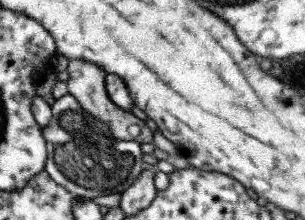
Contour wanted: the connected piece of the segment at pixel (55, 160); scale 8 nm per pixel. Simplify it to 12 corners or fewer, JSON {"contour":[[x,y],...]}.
{"contour":[[66,93],[43,172],[74,198],[124,193],[145,165]]}

